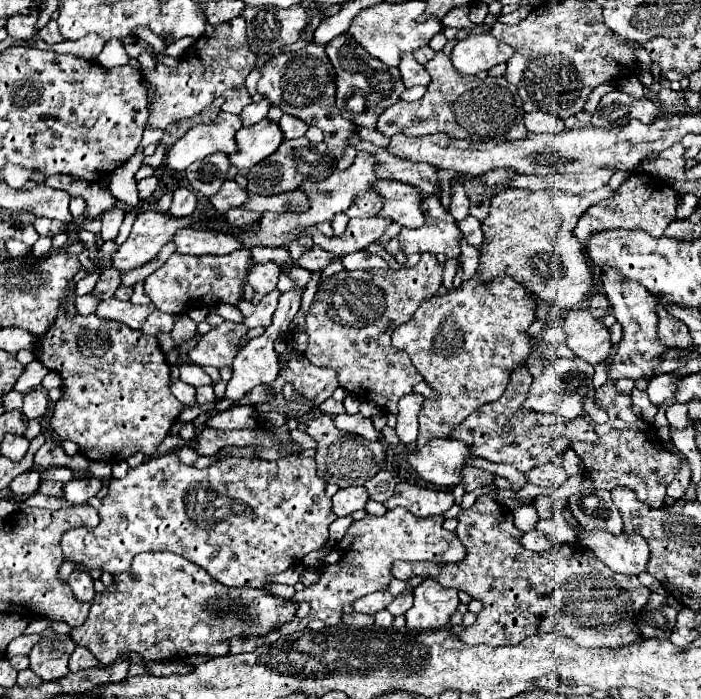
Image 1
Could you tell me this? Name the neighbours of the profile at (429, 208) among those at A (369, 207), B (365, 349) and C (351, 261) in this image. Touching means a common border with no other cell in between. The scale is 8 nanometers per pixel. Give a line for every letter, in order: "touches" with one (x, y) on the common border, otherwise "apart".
A: apart
B: touches (428, 252)
C: apart

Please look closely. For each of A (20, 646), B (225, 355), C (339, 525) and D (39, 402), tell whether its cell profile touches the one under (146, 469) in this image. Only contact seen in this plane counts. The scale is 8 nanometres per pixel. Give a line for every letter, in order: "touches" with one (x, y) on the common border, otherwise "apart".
A: apart
B: apart
C: touches (328, 530)
D: apart

